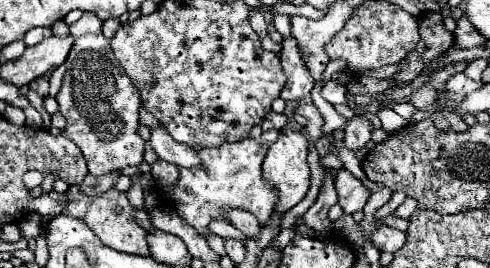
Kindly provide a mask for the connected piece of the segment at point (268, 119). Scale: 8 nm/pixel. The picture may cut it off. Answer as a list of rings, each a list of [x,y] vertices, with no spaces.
[[[270,111],[270,113],[266,113],[266,117],[264,117],[264,121],[260,123],[260,127],[264,129],[264,131],[268,131],[268,129],[282,129],[284,125],[286,125],[286,115],[284,113],[274,113],[274,111]]]

